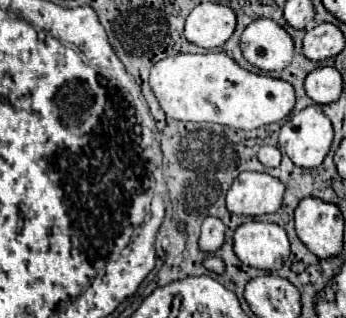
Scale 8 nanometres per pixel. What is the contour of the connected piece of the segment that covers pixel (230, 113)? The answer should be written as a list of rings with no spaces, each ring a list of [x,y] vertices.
[[[225,52],[167,56],[151,68],[149,84],[167,116],[189,122],[217,122],[241,130],[279,122],[295,106],[295,90],[289,82],[249,72]]]

